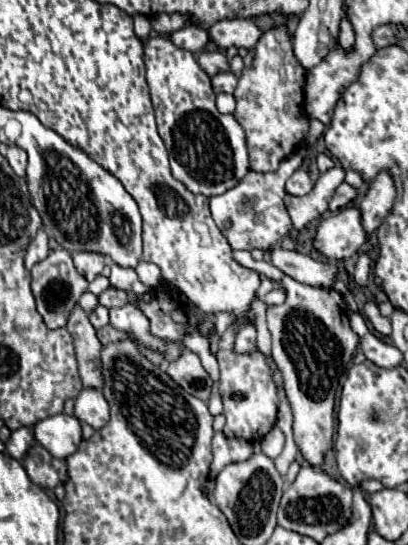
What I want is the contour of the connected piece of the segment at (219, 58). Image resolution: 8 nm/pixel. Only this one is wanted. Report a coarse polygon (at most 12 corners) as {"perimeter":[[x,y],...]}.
{"perimeter":[[200,53],[198,65],[210,77],[230,71],[224,53]]}

